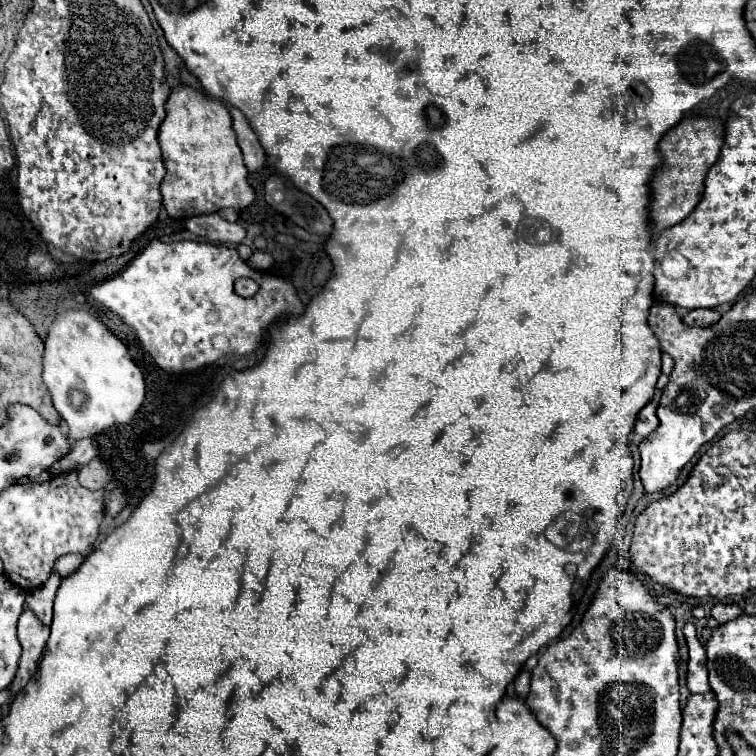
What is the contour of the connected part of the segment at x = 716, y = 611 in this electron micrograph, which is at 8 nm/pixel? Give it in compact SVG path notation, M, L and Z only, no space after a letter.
M716 605L712 609L712 617L718 621L718 623L726 623L726 621L732 621L736 617L740 617L744 611L738 607L738 605Z

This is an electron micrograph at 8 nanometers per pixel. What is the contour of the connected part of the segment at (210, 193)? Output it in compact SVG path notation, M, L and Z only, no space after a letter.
M192 87L172 89L166 99L166 117L158 129L158 143L166 165L160 187L162 207L170 217L190 219L224 207L244 209L254 201L248 169L232 131L232 117L222 101L208 99L204 91Z

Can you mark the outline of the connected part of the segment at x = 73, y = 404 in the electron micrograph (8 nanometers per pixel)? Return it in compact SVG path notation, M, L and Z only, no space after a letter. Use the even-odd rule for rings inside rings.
M82 309L56 313L44 339L42 379L52 395L56 411L68 423L72 443L82 437L92 437L112 425L130 423L146 393L144 375L128 355L126 345L112 335L104 323ZM72 391L78 391L82 399L72 399Z

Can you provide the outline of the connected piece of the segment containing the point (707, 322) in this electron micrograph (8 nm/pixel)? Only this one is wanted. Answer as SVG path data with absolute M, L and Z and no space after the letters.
M692 309L684 317L684 323L694 325L694 327L710 327L718 319L720 319L720 313L716 309Z

